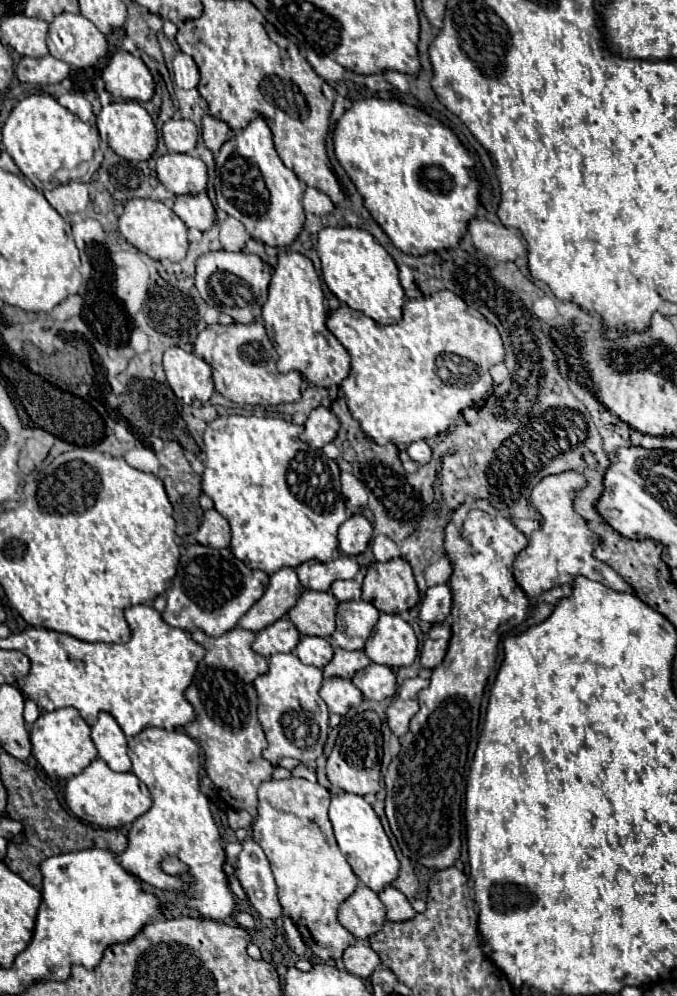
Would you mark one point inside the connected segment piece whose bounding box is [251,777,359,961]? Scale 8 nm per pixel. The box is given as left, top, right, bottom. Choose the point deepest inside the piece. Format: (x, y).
(313, 877)

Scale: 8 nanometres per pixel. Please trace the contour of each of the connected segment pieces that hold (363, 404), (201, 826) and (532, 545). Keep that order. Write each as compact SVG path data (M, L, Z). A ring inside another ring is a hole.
M437 291L418 299L407 299L403 305L403 319L385 327L343 305L337 311L331 311L327 329L341 341L351 357L351 383L345 381L341 385L349 411L353 419L359 421L361 431L379 445L409 445L445 431L455 423L465 407L475 403L475 397L483 401L493 393L489 367L501 363L505 355L497 327L451 291Z
M147 727L129 741L129 757L133 761L133 773L147 785L147 789L153 797L153 805L145 815L135 819L135 823L133 823L129 835L127 835L127 841L129 841L127 849L121 855L121 867L125 871L129 871L131 875L139 877L141 881L157 887L157 889L185 893L187 907L197 911L199 915L203 915L207 919L225 921L225 919L233 917L239 909L237 909L237 899L235 899L235 895L229 887L229 879L223 871L225 851L221 847L219 827L213 819L209 799L199 789L201 763L199 763L199 745L197 745L197 741L193 741L183 731L165 731L165 729ZM167 857L177 857L187 867L189 875L193 877L193 883L183 881L179 875L167 875L161 869L161 861L167 859Z
M567 471L567 473L545 477L531 491L531 503L541 511L543 523L541 529L529 535L527 549L523 549L513 563L515 581L525 591L527 597L537 597L543 591L553 589L557 585L569 585L577 575L585 575L593 581L599 581L611 587L613 591L633 593L631 585L617 571L613 571L609 565L593 557L593 549L597 547L599 539L587 527L587 523L573 511L573 497L581 487L585 487L583 475L575 471Z

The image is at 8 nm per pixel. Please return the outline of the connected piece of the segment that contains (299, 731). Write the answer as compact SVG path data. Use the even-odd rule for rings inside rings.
M277 653L269 657L269 671L253 681L259 697L259 721L269 741L263 749L263 759L277 765L283 757L293 757L303 763L315 761L323 753L323 743L329 731L329 711L319 697L321 669L303 665L293 653Z

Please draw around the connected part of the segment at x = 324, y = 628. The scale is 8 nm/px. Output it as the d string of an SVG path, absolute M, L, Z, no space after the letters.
M305 591L287 617L301 635L329 637L335 629L335 607L337 599L331 593Z

